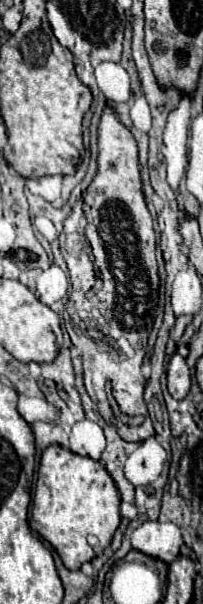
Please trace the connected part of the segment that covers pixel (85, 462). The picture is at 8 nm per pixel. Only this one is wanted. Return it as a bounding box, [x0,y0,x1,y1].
[30,446,120,570]

